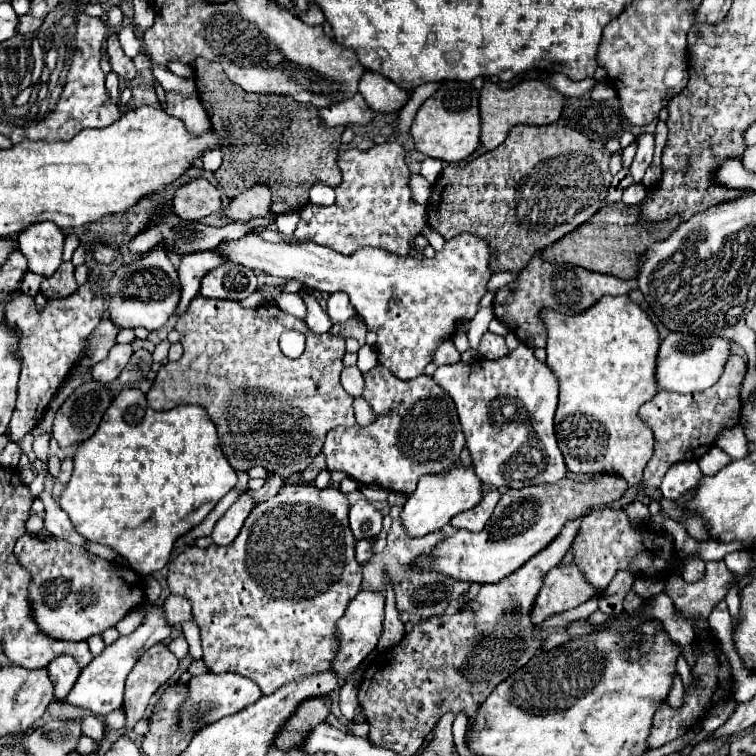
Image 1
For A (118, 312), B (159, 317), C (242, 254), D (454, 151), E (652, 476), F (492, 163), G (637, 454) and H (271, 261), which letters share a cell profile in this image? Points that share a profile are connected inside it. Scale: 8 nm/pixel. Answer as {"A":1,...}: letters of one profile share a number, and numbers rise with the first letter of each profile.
{"A":1,"B":1,"C":2,"D":3,"E":4,"F":5,"G":6,"H":2}

